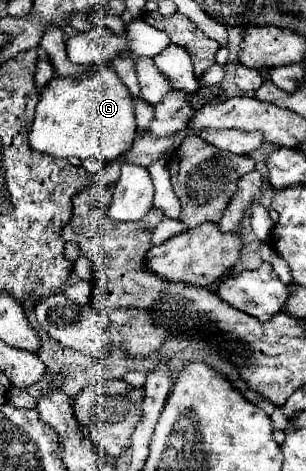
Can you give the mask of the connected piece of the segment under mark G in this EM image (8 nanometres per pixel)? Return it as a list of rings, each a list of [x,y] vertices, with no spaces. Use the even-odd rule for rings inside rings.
[[[102,65],[94,75],[52,79],[40,93],[28,139],[30,145],[42,153],[72,155],[78,159],[94,157],[110,163],[132,147],[136,135],[132,95],[116,71]]]

